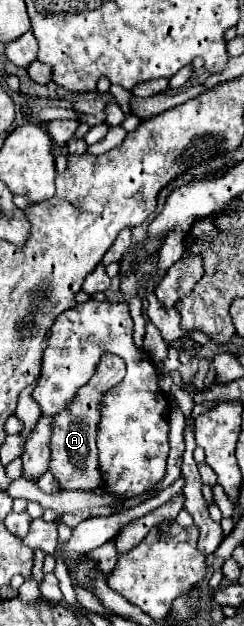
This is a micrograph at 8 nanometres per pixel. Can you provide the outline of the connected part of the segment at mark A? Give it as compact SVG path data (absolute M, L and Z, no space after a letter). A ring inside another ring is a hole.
M103 356L91 380L83 388L79 388L71 404L55 416L49 470L55 474L63 490L101 492L101 474L97 472L97 444L95 444L101 420L101 402L105 392L109 392L115 384L119 384L123 376L125 376L125 362L119 356Z

